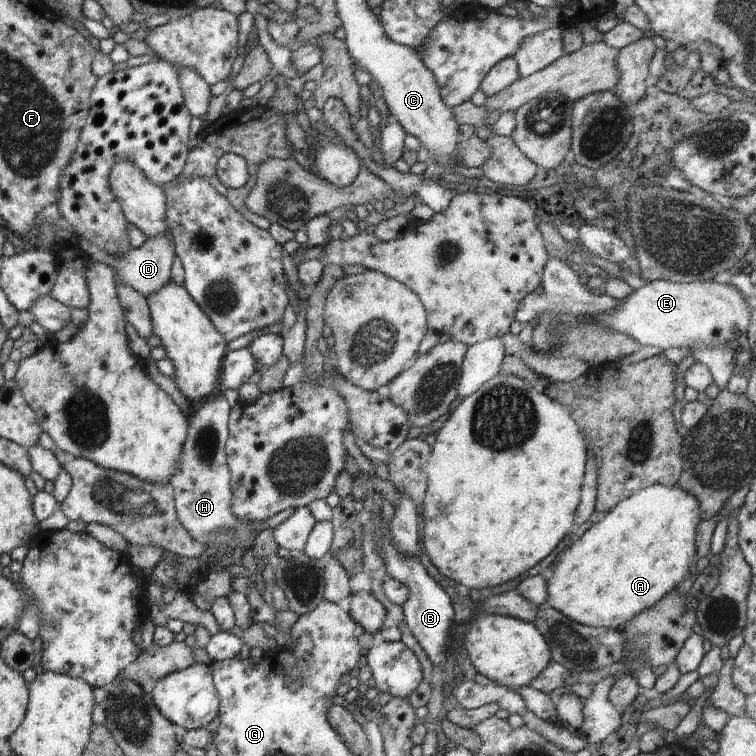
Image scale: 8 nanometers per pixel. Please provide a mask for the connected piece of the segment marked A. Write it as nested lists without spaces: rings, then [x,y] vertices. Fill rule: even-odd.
[[[652,485],[644,490],[639,490],[636,494],[623,498],[611,511],[604,513],[604,518],[592,524],[574,544],[568,547],[564,554],[560,556],[560,560],[558,560],[555,566],[556,570],[552,570],[552,568],[549,569],[550,576],[545,576],[545,583],[547,586],[547,596],[550,598],[552,608],[555,608],[570,620],[580,623],[581,625],[616,629],[620,628],[620,626],[626,624],[628,621],[631,621],[639,612],[655,605],[664,595],[667,595],[668,592],[676,588],[676,584],[680,582],[684,573],[689,571],[690,562],[692,562],[692,558],[694,558],[694,554],[697,552],[695,537],[696,525],[698,521],[702,521],[699,510],[699,505],[694,496],[690,493],[686,493],[684,489],[678,486],[667,487],[664,485]]]

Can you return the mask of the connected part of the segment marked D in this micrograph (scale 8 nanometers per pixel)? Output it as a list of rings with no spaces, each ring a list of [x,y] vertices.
[[[167,237],[147,238],[141,248],[133,248],[131,251],[118,257],[111,257],[105,250],[91,245],[84,239],[79,241],[79,248],[83,251],[84,257],[107,264],[114,270],[114,276],[119,278],[119,283],[124,283],[133,288],[145,299],[162,290],[171,281],[170,269],[176,254],[172,239]]]

